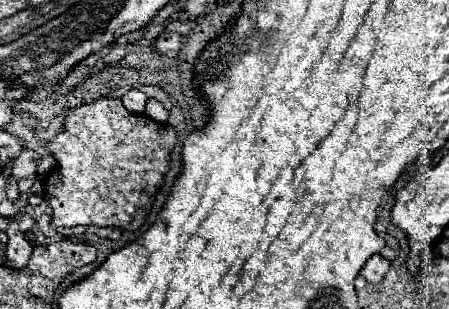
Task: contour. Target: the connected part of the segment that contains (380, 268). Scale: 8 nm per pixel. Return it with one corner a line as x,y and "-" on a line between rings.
373,255
367,263
365,263
365,267
361,269
361,275
369,281
369,283
377,283
377,281
381,281
383,279
383,275
389,271
389,261
387,259
383,259
381,255

